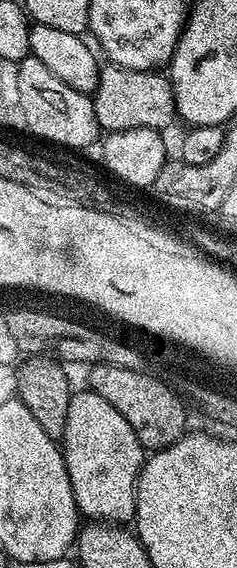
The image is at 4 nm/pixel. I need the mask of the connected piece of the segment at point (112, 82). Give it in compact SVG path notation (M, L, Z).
M108 63L99 69L99 81L93 99L97 122L104 133L120 132L130 128L167 130L167 127L177 120L173 86L170 79L159 70L138 72Z

